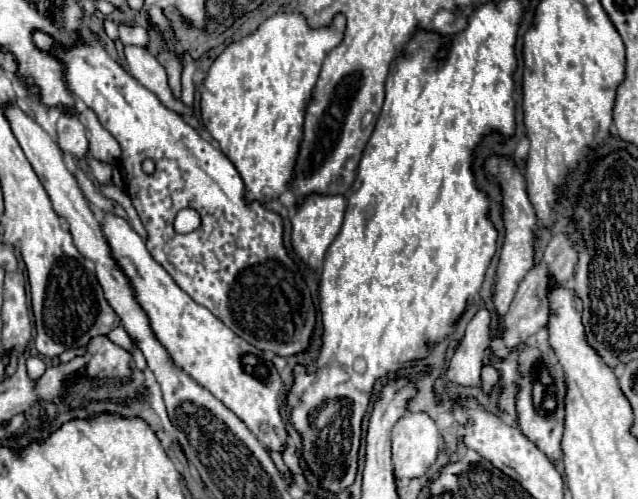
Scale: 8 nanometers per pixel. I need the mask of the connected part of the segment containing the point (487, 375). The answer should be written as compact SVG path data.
M484 364L484 368L482 368L482 388L484 388L484 392L490 392L496 384L498 384L498 372L492 366Z

